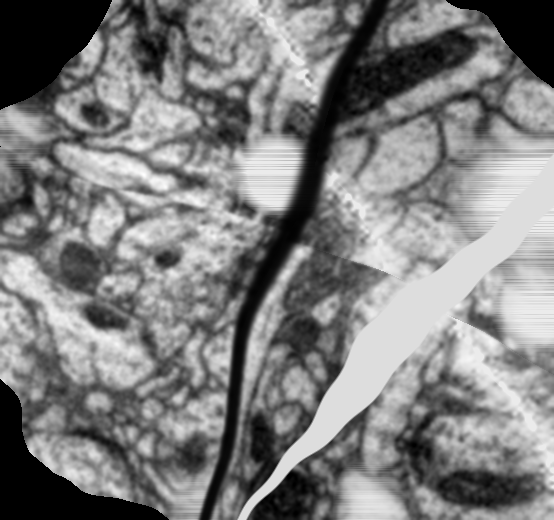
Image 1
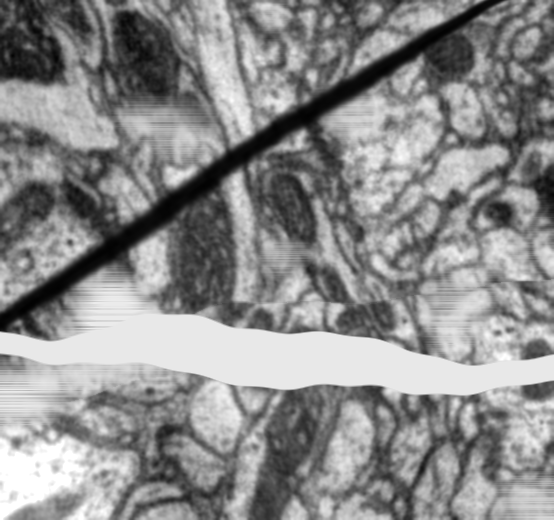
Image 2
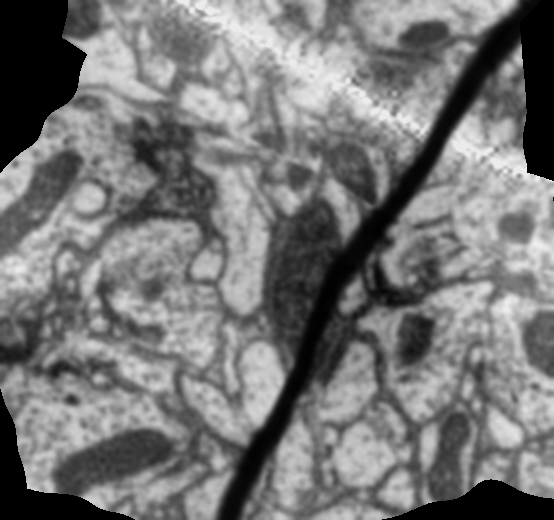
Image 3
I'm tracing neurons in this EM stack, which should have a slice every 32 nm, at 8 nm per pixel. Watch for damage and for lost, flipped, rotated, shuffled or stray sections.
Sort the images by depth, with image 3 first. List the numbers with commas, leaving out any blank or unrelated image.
3, 2, 1

